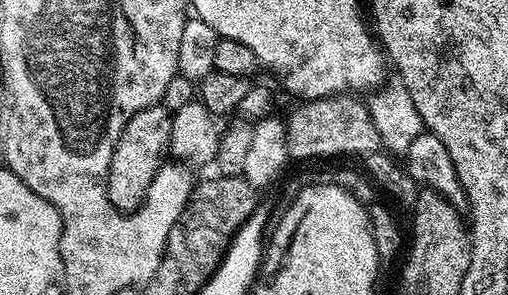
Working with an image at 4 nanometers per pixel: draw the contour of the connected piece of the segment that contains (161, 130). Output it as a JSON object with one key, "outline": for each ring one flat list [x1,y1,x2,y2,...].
{"outline":[[160,102,145,106,145,110,137,110,133,118,125,122,125,130,121,130,121,138,117,138,117,146,106,174,107,197,117,211,136,212,144,207,146,200,143,199,163,164,163,155,168,155,171,146,172,115,173,112]]}

